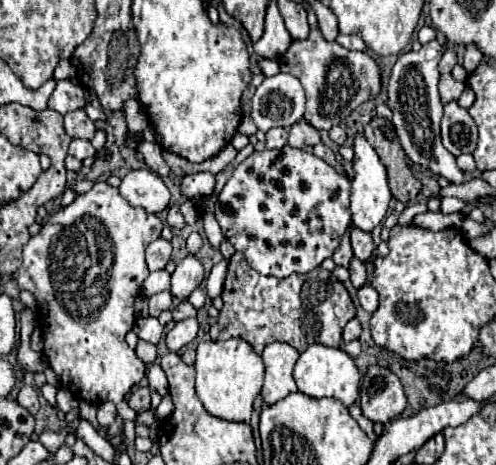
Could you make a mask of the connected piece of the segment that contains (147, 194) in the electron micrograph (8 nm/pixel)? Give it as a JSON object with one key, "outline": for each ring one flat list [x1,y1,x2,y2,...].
{"outline":[[130,170,120,184,120,194,130,206,140,206,148,212,162,212,170,202,170,190,162,178,150,170]]}

